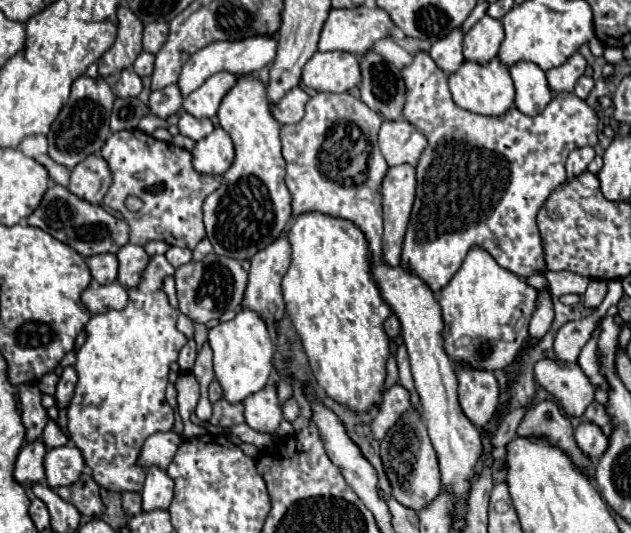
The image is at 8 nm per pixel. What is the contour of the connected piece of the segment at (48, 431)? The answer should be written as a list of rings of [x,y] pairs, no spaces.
[[[49,420],[47,426],[45,426],[45,430],[43,430],[41,440],[45,442],[47,448],[55,448],[55,446],[65,446],[69,438],[63,434],[63,430],[59,428],[59,424],[55,420]]]

